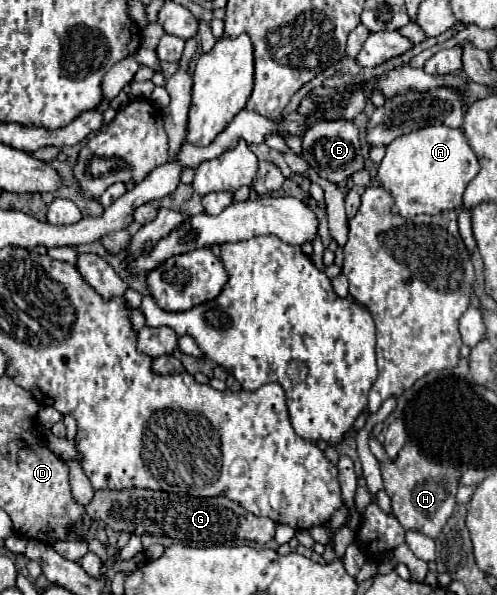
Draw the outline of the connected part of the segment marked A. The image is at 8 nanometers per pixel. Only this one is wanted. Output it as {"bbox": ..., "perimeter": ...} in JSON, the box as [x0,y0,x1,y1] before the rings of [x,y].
{"bbox":[376,125,480,217],"perimeter":[[[430,125],[424,129],[416,129],[412,133],[400,135],[396,141],[392,141],[386,147],[386,155],[378,167],[376,179],[378,179],[380,187],[386,189],[388,193],[392,193],[392,197],[394,197],[392,213],[402,215],[402,217],[414,217],[420,213],[438,215],[448,209],[460,209],[462,193],[464,193],[466,185],[478,175],[478,171],[480,171],[478,159],[460,129],[452,129],[446,125]]]}

